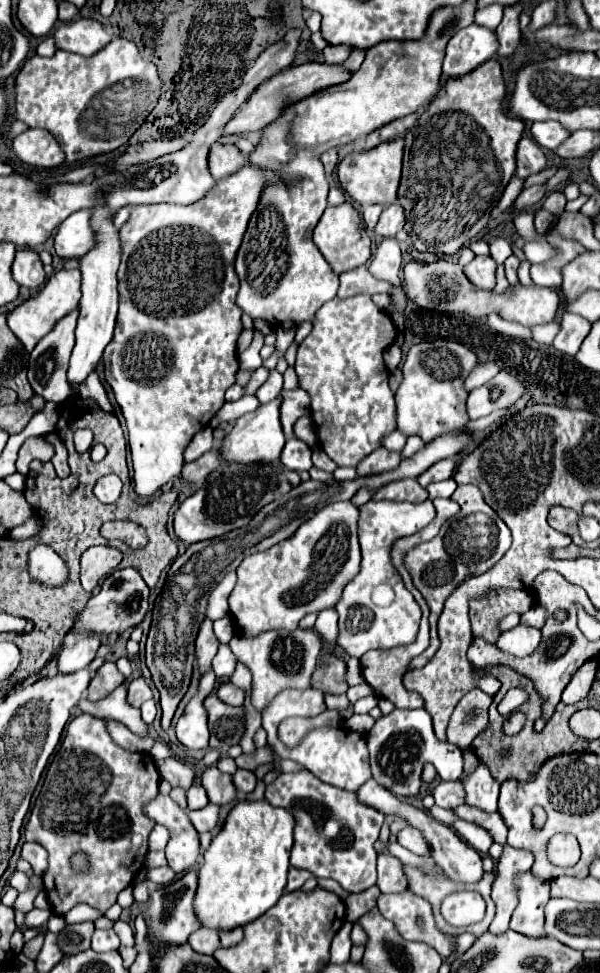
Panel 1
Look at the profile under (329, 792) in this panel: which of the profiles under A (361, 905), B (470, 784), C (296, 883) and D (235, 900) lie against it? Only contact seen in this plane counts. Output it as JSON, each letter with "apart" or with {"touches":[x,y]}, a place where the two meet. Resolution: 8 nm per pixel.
{"A":{"touches":[362,890]},"B":"apart","C":{"touches":[302,868]},"D":{"touches":[292,829]}}

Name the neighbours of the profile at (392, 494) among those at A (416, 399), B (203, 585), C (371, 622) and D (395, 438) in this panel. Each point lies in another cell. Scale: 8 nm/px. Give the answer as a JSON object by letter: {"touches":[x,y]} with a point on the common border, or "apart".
{"A":"apart","B":{"touches":[395,480]},"C":{"touches":[399,501]},"D":"apart"}

